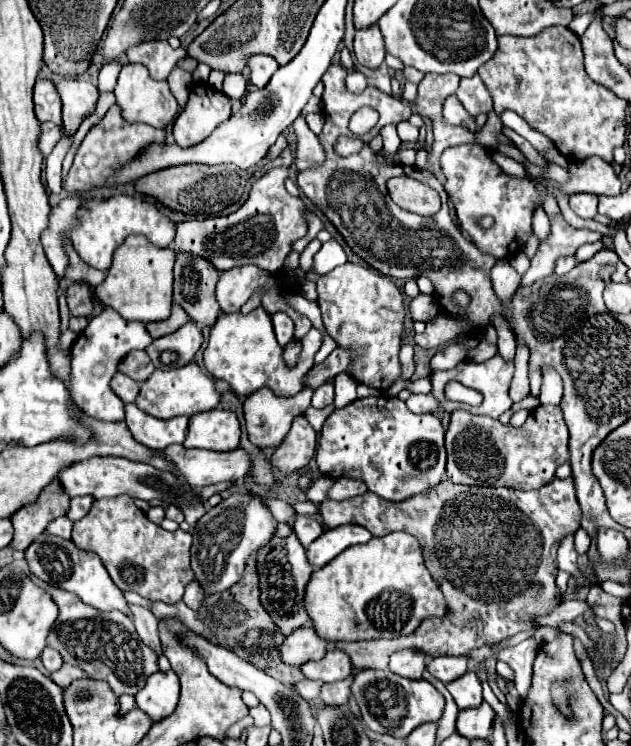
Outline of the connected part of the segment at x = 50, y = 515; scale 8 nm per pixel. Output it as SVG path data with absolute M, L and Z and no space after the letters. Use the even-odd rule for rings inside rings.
M57 479L51 481L39 495L35 503L29 503L27 507L21 507L13 517L11 523L15 527L13 547L25 551L39 535L45 533L45 527L57 519L67 515L69 511L69 495L57 487Z

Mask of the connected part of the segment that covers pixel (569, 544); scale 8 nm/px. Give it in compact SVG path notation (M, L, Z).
M571 533L571 535L567 535L567 537L561 541L561 545L559 545L557 563L559 563L559 569L563 569L563 571L567 571L567 573L573 575L577 587L583 587L583 585L585 585L585 579L583 579L579 567L577 567L577 557L579 557L579 553L575 551L573 533Z

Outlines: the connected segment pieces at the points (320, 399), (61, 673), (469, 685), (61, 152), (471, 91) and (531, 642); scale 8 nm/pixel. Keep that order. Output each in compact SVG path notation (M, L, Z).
M325 383L313 393L313 407L315 409L323 409L323 407L327 407L327 405L331 405L333 403L335 397L334 393L334 385Z
M63 663L63 667L55 673L51 673L51 679L59 685L59 687L67 687L73 679L81 679L83 671L79 667L69 667L69 663Z
M473 671L465 673L461 679L451 681L447 685L447 691L453 695L455 703L459 709L471 709L471 707L479 707L483 703L481 697L481 683L477 679L477 675Z
M65 135L53 149L53 153L45 159L45 179L51 193L61 193L61 163L67 151L73 145L73 135Z
M473 75L469 79L461 79L461 85L459 85L455 95L459 97L459 101L465 105L465 109L471 115L493 111L491 95L489 95L489 91L479 75Z
M533 637L521 641L515 647L499 649L495 655L495 661L505 661L515 671L515 689L519 691L521 699L525 699L531 687L531 673L533 673L535 657L537 657L537 643Z

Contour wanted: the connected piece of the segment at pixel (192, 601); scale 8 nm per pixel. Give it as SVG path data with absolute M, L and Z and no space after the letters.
M191 581L189 587L185 587L185 597L183 597L183 601L187 603L187 607L197 609L197 607L201 605L203 597L205 597L205 593L201 591L201 585L199 585L197 581Z

